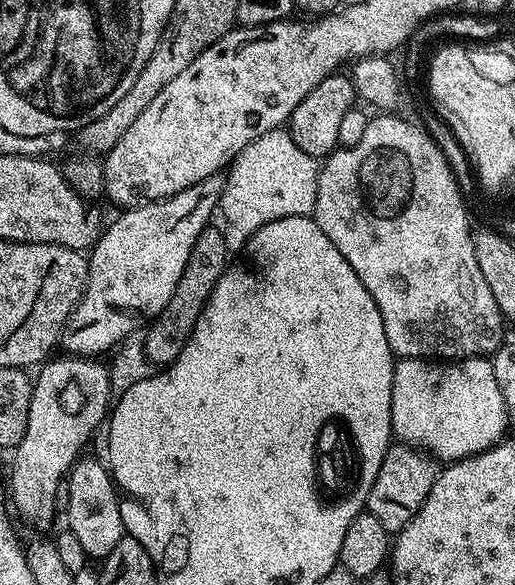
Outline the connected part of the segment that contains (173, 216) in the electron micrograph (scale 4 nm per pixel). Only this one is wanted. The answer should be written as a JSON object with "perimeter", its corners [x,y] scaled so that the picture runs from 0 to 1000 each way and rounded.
{"perimeter":[[[431,299],[408,301],[326,342],[233,361],[233,369],[210,390],[206,385],[198,391],[190,414],[173,431],[169,492],[118,576],[118,595],[130,600],[124,603],[146,612],[198,610],[198,602],[214,603],[260,561],[283,556],[320,530],[359,468],[359,455],[367,448],[367,434],[375,434],[383,407],[412,381],[410,368],[419,368],[425,340],[433,335],[433,311]]]}

